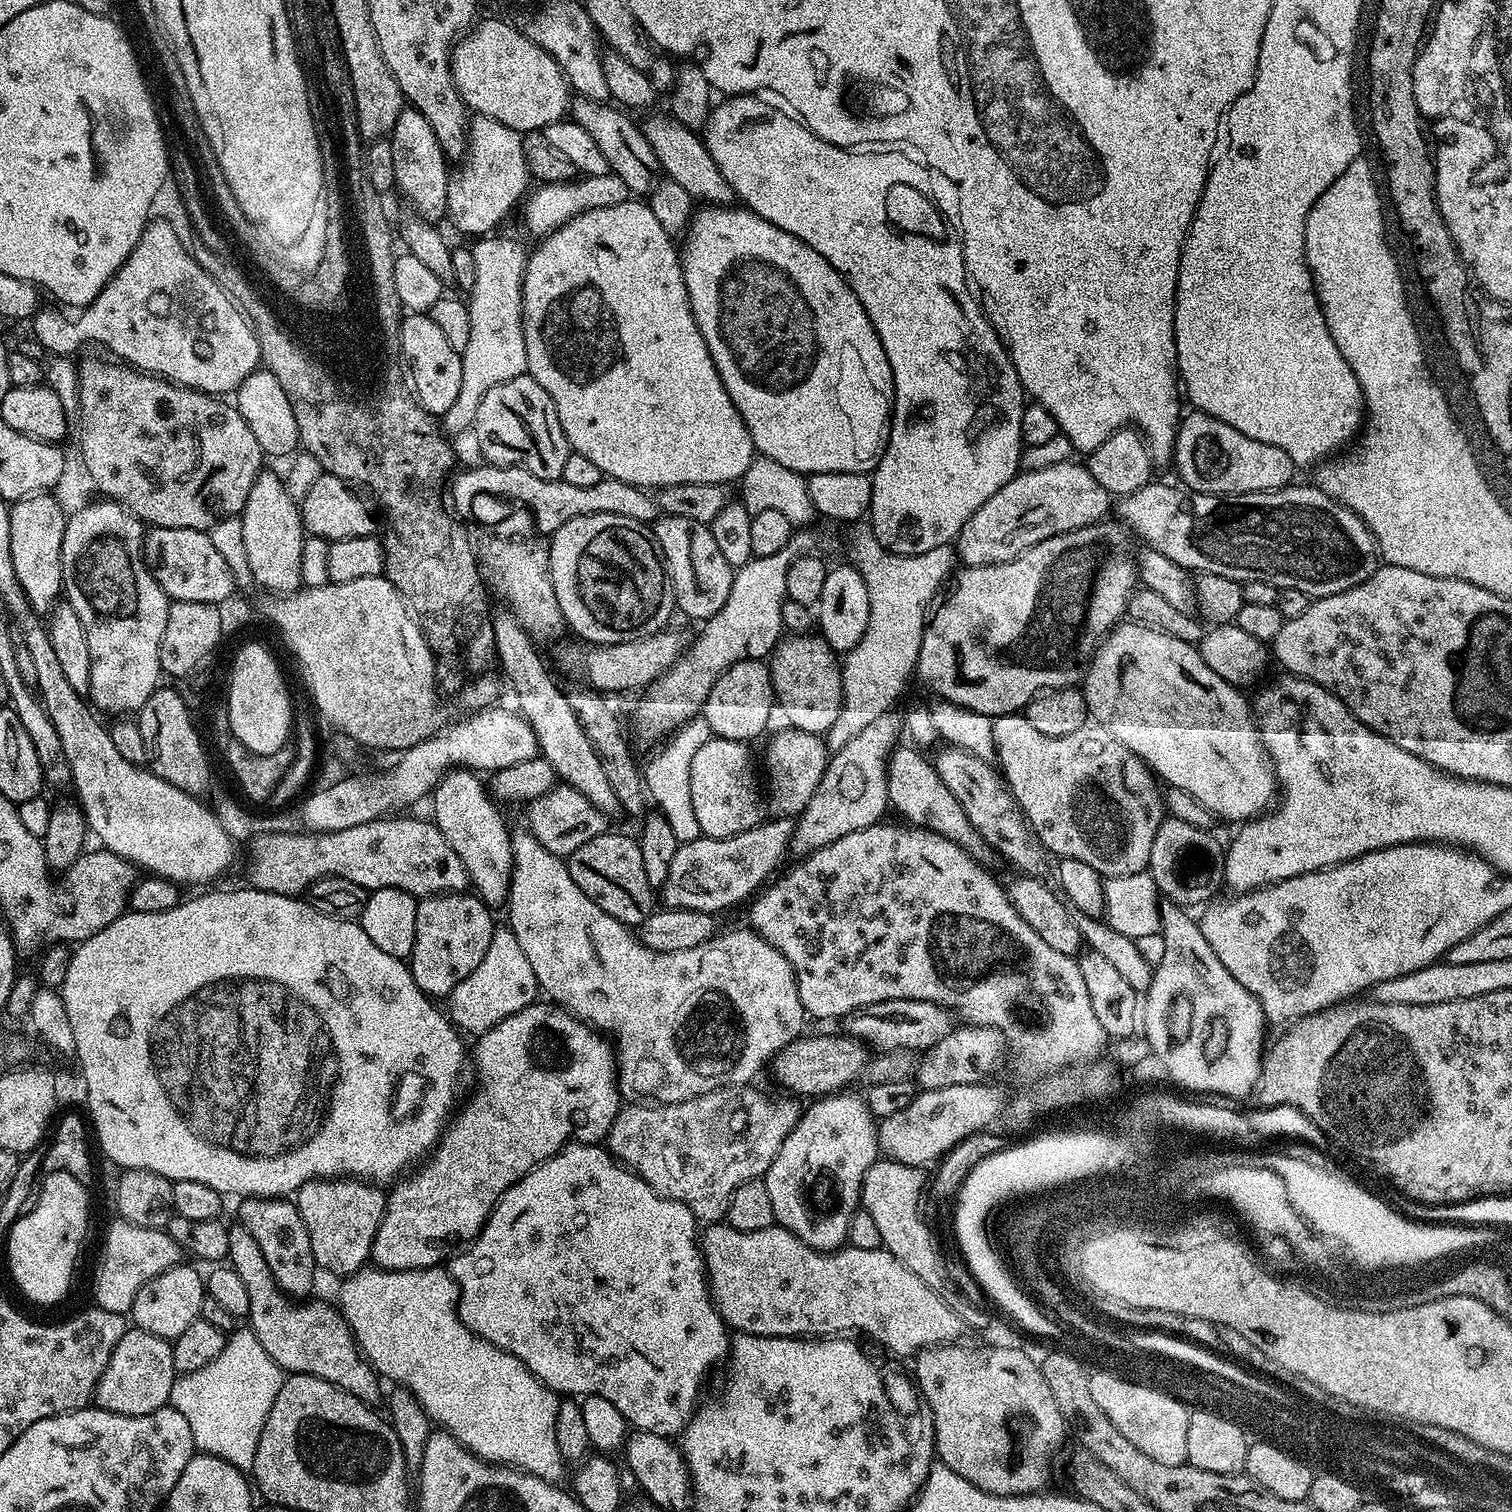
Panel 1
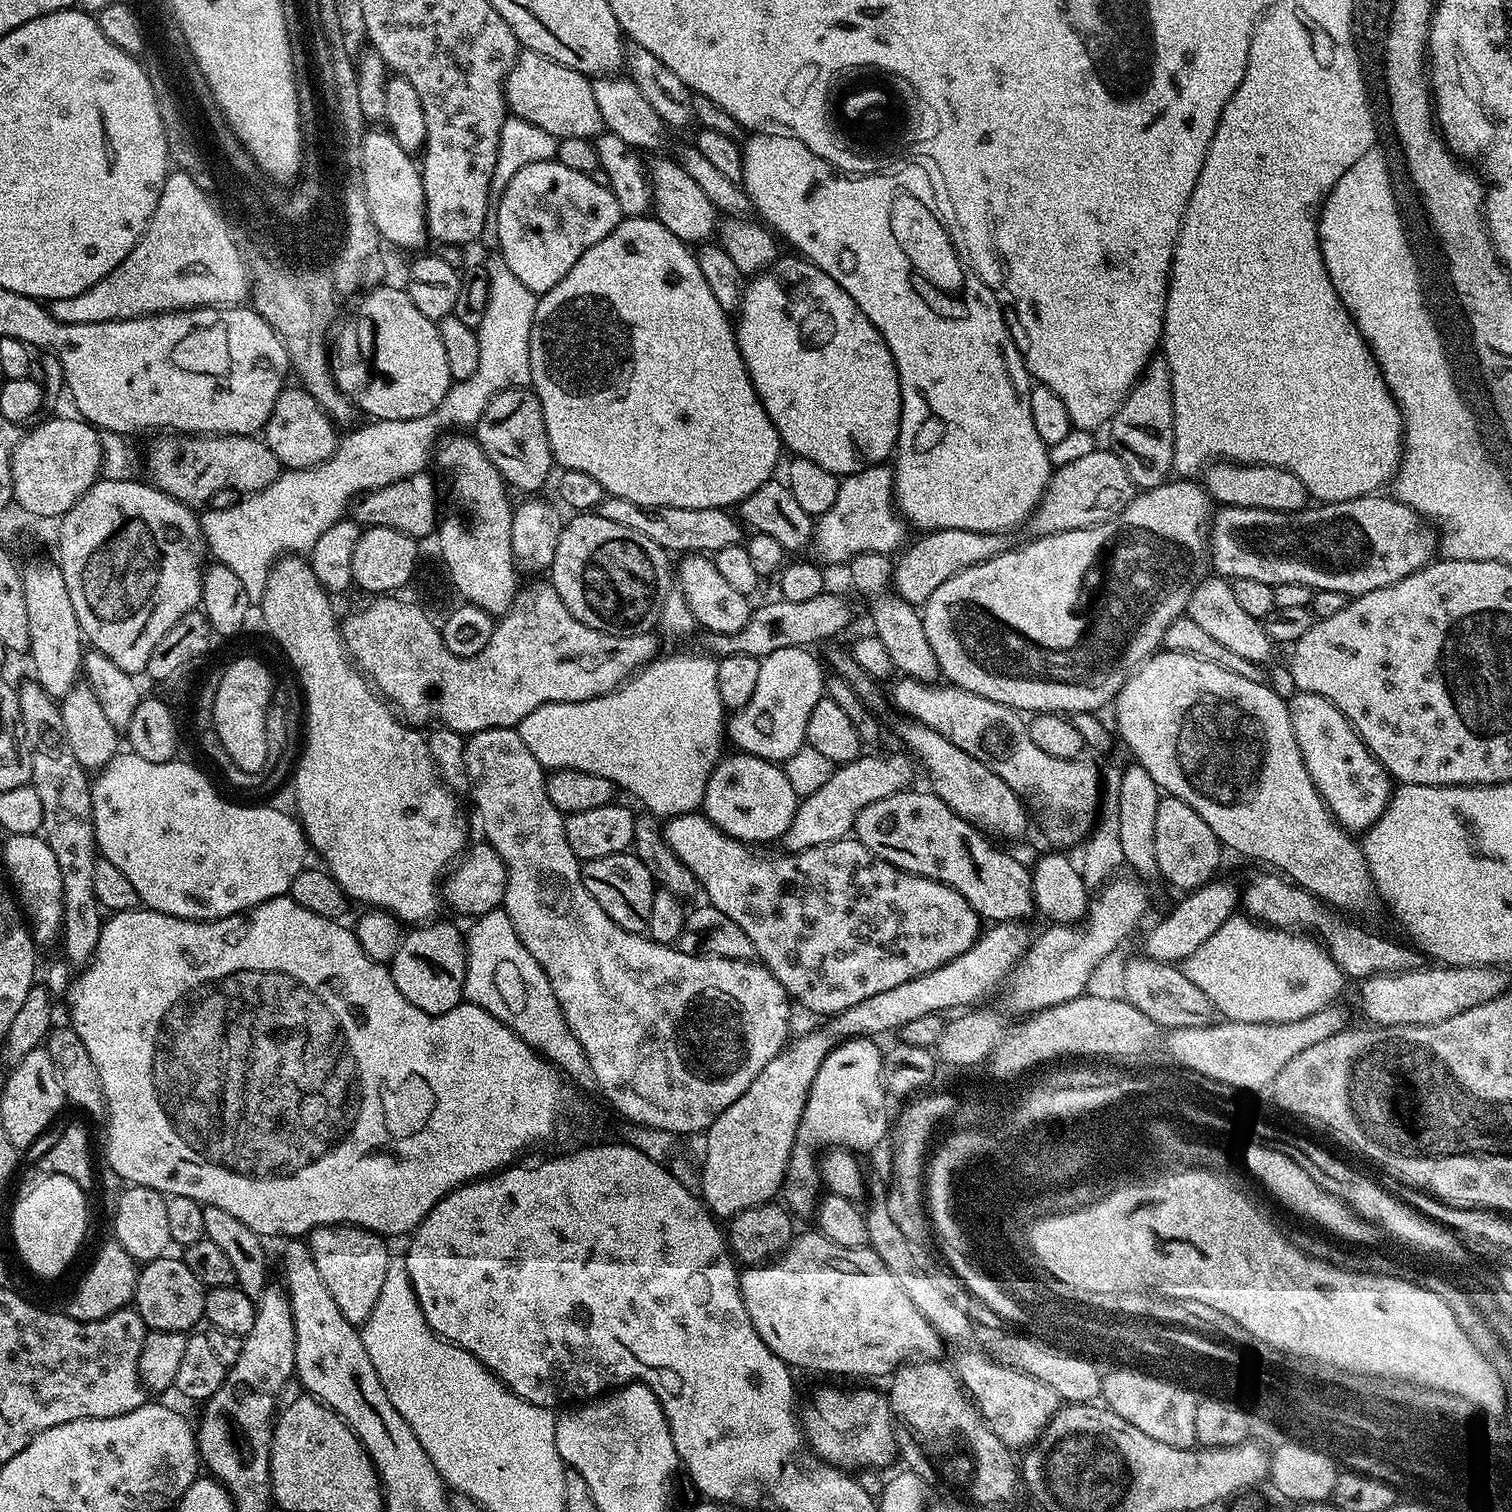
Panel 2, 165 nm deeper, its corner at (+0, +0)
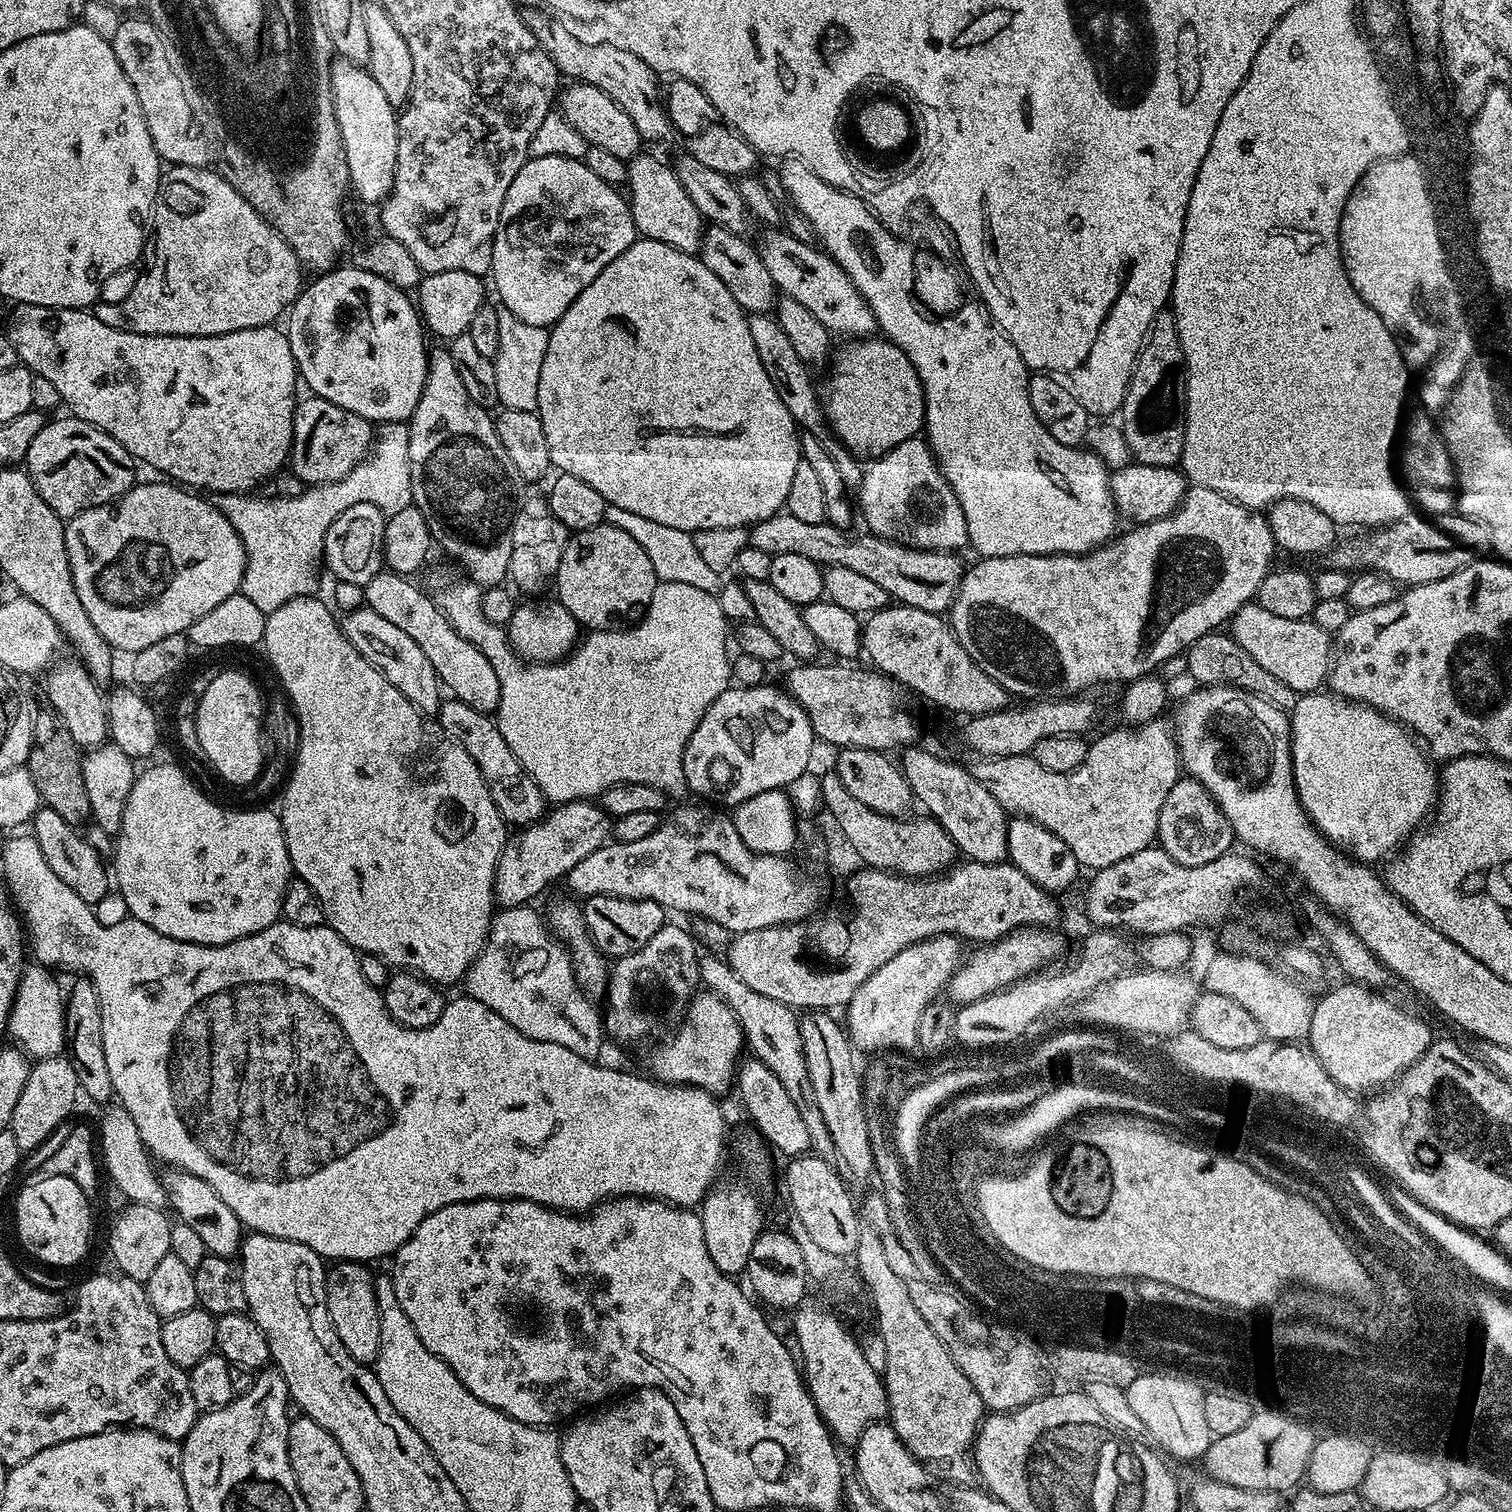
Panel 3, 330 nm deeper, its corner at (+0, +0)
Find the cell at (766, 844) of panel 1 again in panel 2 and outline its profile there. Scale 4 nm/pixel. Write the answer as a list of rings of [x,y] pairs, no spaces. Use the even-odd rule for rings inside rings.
[[[900,752],[893,756],[861,754],[849,764],[841,764],[833,770],[830,782],[824,783],[819,790],[814,790],[814,794],[803,797],[797,803],[794,818],[782,837],[783,851],[801,852],[807,848],[843,840],[855,829],[858,814],[866,806],[870,806],[870,802],[878,802],[882,798],[890,798],[890,794],[895,792],[911,789],[912,779],[916,776],[912,769],[914,760],[911,755]]]

